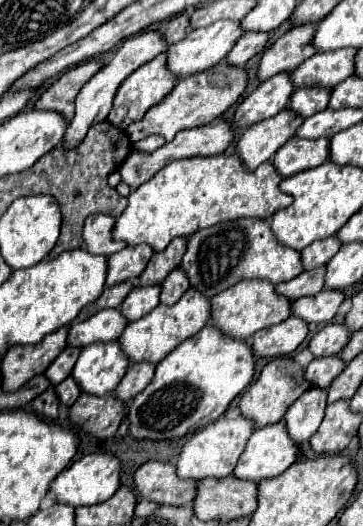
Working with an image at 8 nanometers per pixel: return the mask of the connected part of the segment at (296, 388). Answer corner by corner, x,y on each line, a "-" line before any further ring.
277,357
273,361
269,361
261,375
257,377
257,381
253,385
249,385
239,401
239,409
241,409
241,415
245,419
251,419
255,429
261,429
261,427
267,427
267,425
273,425
273,423
279,423
285,415
285,411
289,409
291,403
295,403
299,399
299,395
309,389
311,385
305,383
305,379
301,377
301,371
299,369
291,369
291,359
287,357

